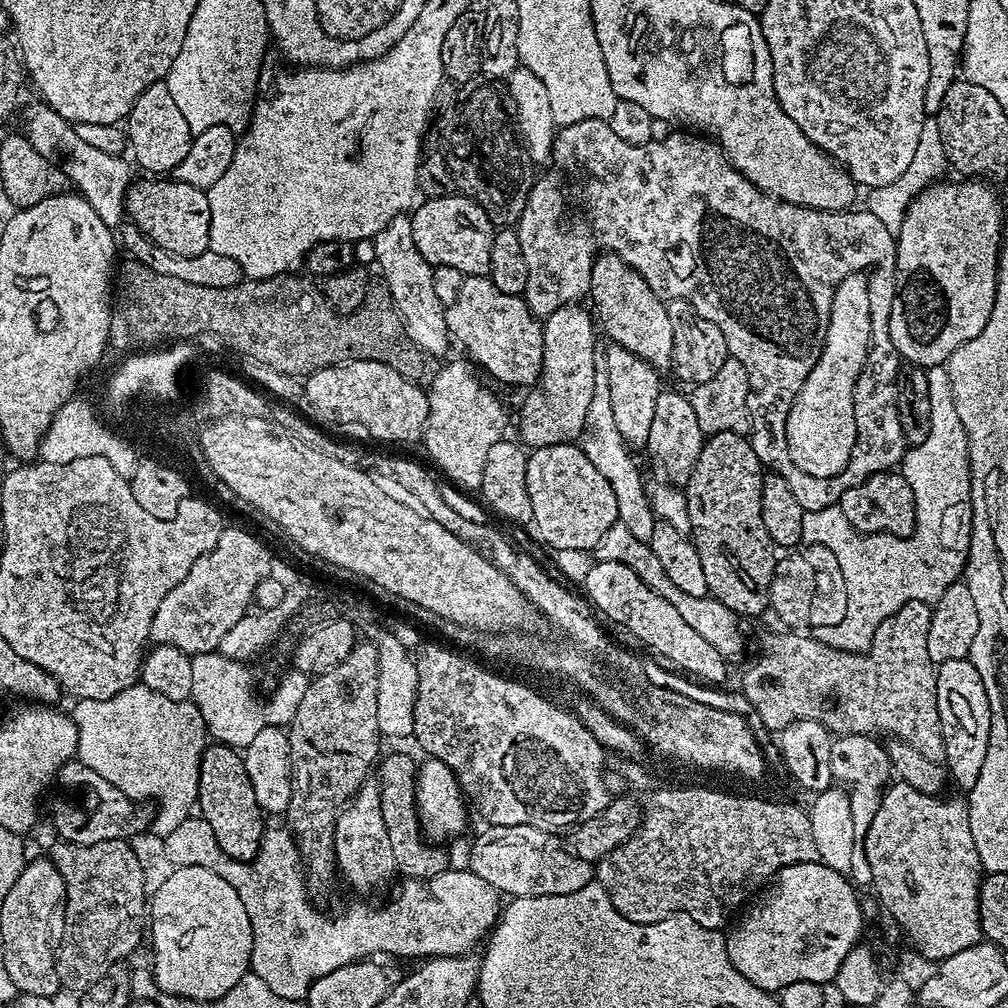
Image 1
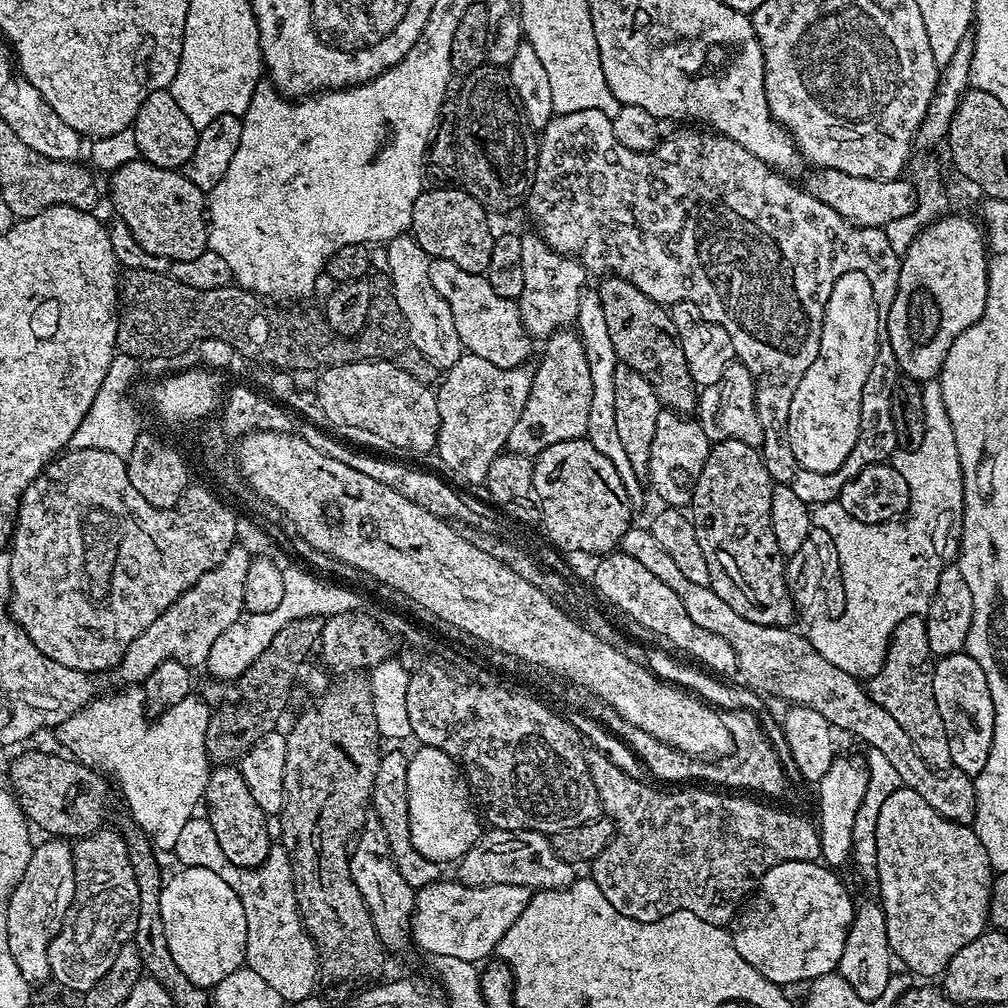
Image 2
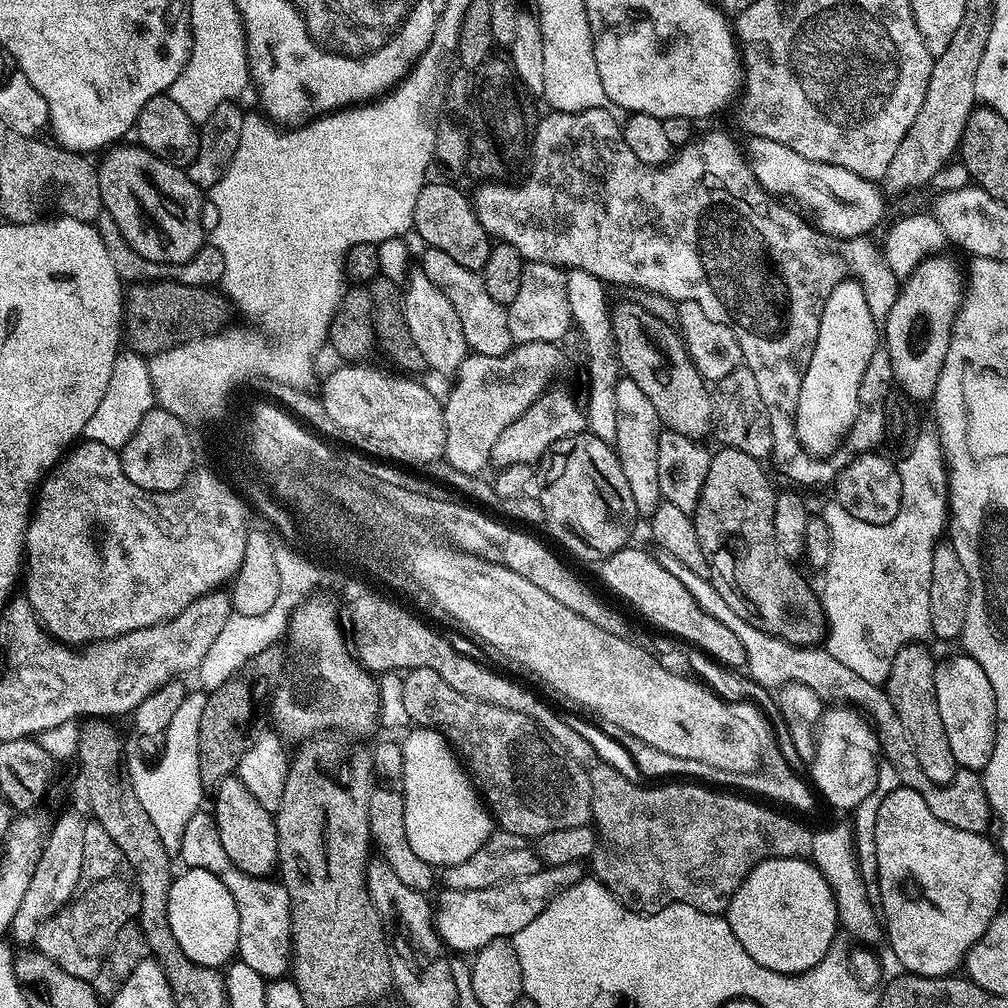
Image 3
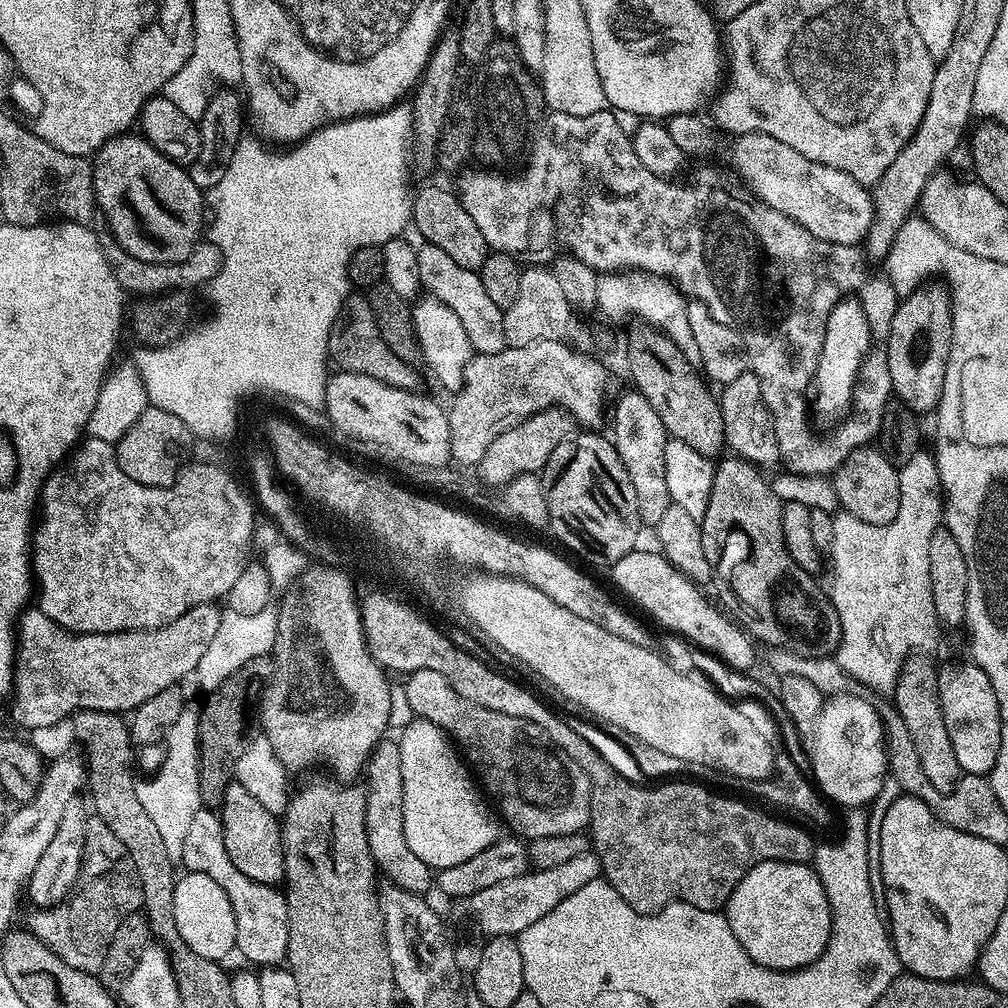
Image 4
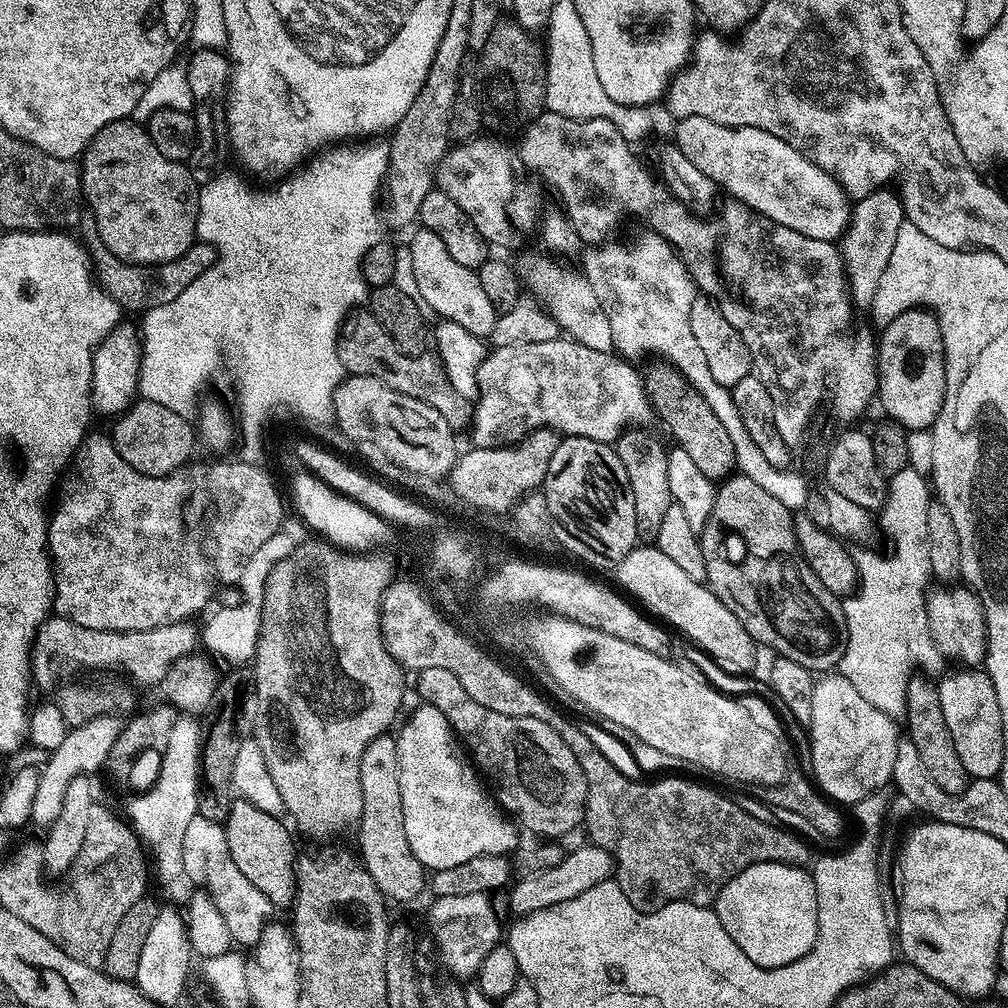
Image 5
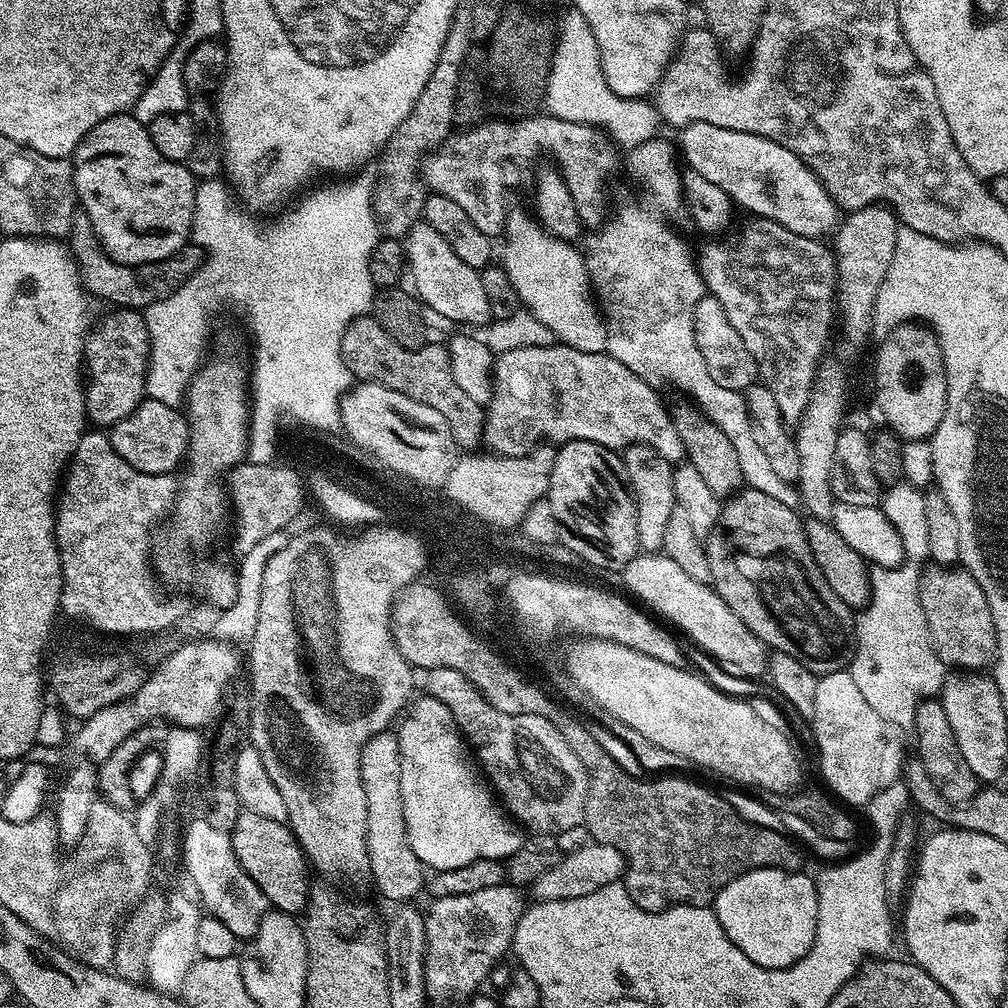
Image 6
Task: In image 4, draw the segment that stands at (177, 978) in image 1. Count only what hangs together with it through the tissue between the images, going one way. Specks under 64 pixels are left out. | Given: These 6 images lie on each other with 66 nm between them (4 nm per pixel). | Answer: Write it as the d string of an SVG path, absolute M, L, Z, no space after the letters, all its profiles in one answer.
M188 872L184 877L181 875L173 890L172 917L186 946L201 958L224 962L228 955L233 955L236 946L234 906L230 906L226 890L222 890L214 878L197 872Z

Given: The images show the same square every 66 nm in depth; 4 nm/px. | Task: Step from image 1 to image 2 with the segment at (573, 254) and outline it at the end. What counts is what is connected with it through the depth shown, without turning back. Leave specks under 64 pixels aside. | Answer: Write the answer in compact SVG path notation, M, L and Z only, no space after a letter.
M523 233L520 241L522 271L526 274L518 301L522 326L533 338L547 338L553 336L555 332L575 325L579 298L586 289L584 283L586 269L576 256L563 256L562 253L555 252L543 235Z

